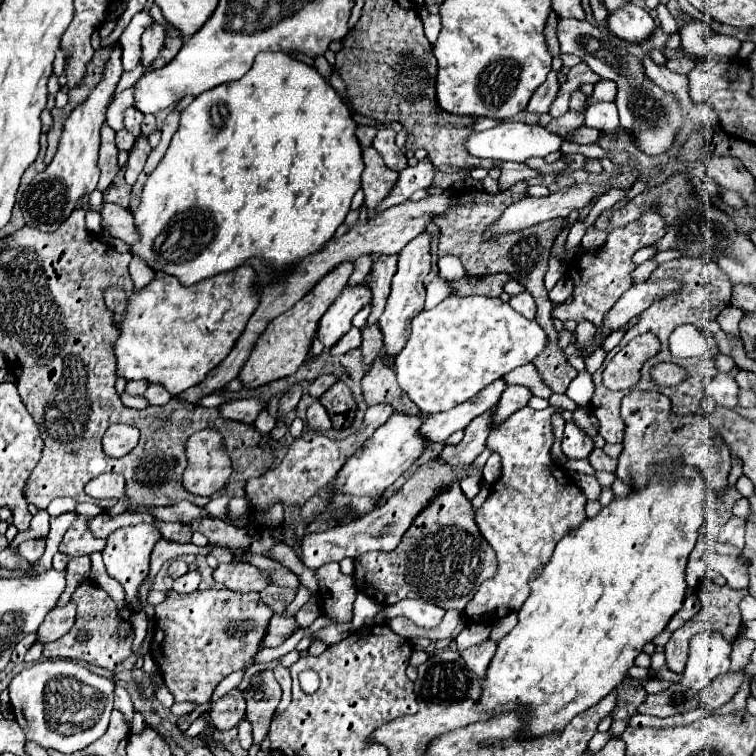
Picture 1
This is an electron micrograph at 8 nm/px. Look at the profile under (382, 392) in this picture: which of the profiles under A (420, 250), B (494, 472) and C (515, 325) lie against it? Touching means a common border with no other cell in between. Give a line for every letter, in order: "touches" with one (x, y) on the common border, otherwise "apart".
A: touches (385, 359)
B: apart
C: touches (402, 389)

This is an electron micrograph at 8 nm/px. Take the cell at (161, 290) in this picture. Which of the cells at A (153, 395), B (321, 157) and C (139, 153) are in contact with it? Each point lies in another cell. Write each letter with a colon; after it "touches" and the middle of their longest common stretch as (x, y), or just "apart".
A: touches (164, 388)
B: touches (199, 280)
C: apart

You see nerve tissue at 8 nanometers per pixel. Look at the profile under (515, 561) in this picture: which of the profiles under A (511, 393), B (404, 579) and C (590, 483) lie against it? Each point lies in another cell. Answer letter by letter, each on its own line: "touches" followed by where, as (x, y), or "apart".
A: touches (509, 416)
B: touches (494, 552)
C: touches (580, 489)

